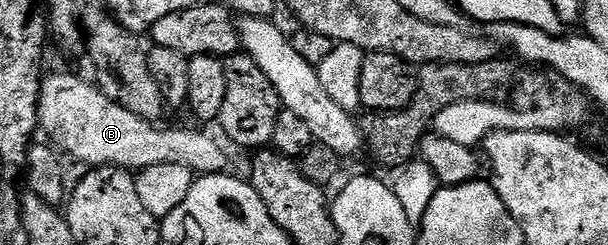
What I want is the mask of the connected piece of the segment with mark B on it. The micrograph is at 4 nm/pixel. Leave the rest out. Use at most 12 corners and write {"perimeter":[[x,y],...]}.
{"perimeter":[[75,74],[44,77],[42,133],[84,167],[228,169],[199,130],[162,130]]}

